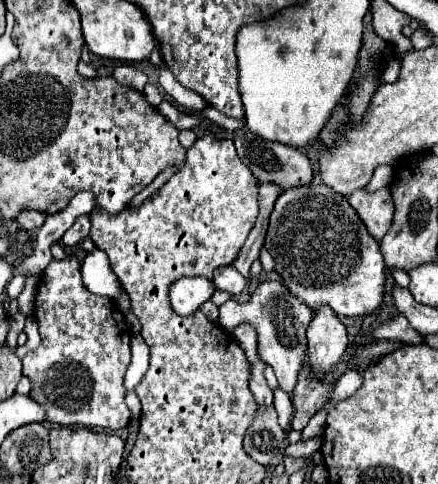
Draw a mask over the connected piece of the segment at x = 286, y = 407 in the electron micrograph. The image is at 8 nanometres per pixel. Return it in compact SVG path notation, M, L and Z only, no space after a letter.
M276 389L276 391L274 391L274 407L276 407L276 411L278 411L280 425L282 425L284 429L290 429L290 421L292 421L292 413L294 413L290 395L284 393L282 389Z

